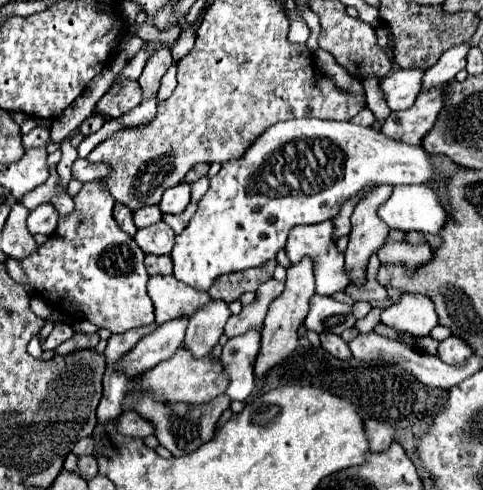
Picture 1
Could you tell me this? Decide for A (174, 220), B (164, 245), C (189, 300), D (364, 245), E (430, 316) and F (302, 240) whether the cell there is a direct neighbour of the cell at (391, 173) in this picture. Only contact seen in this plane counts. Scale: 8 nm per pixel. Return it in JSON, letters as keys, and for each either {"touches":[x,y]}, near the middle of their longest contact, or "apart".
{"A":{"touches":[188,221]},"B":{"touches":[173,244]},"C":{"touches":[188,285]},"D":{"touches":[384,183]},"E":"apart","F":{"touches":[302,224]}}

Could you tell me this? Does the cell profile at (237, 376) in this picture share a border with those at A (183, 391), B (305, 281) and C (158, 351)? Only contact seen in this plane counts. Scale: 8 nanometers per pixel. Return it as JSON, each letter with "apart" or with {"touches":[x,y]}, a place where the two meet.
{"A":{"touches":[226,374]},"B":{"touches":[257,353]},"C":"apart"}

